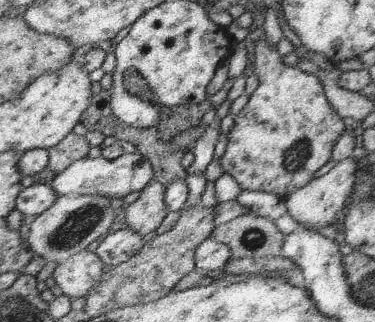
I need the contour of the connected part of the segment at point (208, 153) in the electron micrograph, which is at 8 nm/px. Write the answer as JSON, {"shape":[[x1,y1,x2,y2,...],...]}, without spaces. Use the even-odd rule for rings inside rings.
{"shape":[[218,107,208,110,202,116,200,123,204,126,204,132,196,140,196,144,191,150,195,160,187,169,188,176,190,174,206,174,206,168,212,162,219,137,219,115,216,114,216,110,218,110]]}

